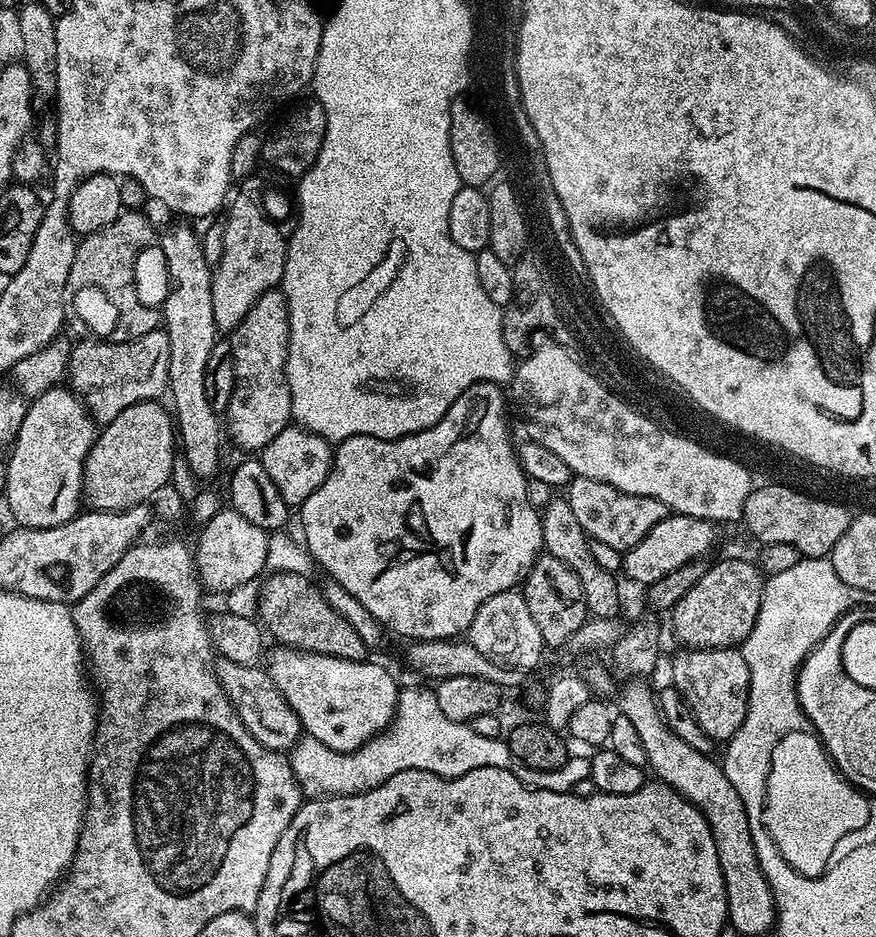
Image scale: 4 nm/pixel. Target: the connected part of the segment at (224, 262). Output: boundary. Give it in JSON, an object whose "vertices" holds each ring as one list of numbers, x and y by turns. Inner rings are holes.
{"vertices":[[234,196,226,208,228,217,222,220,225,226,222,258,212,274,215,324,224,334,236,328,262,294,273,291,283,281,284,259,288,253,285,233,280,233,281,225,268,217,256,200]]}

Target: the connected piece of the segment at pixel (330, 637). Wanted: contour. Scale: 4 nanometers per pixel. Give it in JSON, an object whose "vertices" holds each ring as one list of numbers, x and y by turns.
{"vertices":[[272,572,269,580,259,585,258,588,258,620,263,631,269,637,276,639,277,645,285,648,297,648,299,652,313,652,314,654,326,654,343,660,364,660,369,655,370,649,364,645,362,638,358,638,358,630,338,614,324,598,323,591,316,588,307,579,307,575,298,572]]}

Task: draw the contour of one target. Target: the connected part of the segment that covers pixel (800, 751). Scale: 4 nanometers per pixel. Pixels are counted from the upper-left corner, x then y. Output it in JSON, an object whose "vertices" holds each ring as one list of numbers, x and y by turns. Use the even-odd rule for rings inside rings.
{"vertices":[[788,732,772,751,770,766,774,766,774,759,780,766,778,760,786,756,788,784,784,806,788,808,788,838,770,838,770,842,778,846,781,861,793,875,818,880,825,878,824,864,832,864,832,860,836,860,836,840,840,840,840,848,844,848,844,840,848,840,848,848,844,848,844,852,852,852,852,828,848,828,848,824,852,824,852,804,848,804,848,796,840,796,840,792,848,792,848,781,834,767,828,749,818,746,815,735,804,735],[812,808,816,808,816,820,820,820,820,808,824,808,824,836,816,836,816,852,812,852],[820,844,824,844,824,852,820,852]]}

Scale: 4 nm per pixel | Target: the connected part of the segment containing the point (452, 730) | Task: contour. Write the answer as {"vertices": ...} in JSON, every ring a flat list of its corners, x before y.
{"vertices":[[401,687,391,725,373,740,367,740,358,750,335,752,330,750,330,746,322,746,318,738,304,734,290,749,290,763,292,772,300,781,303,795,308,798,369,792,402,770,426,770,439,776,461,776,482,766,498,766,502,770,510,770,526,786,555,792,579,789,579,784,590,777,590,759,587,755,569,755,563,768,557,772,530,770,530,766,522,766,522,762,510,754,503,739,482,738,482,734,474,734,471,723,446,718,446,714,438,710,438,698,431,687]]}

